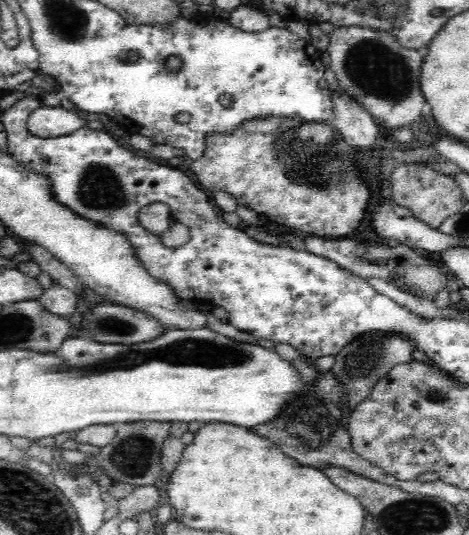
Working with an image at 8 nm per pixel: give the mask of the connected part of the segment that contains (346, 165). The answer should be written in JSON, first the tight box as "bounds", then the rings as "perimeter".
{"bounds":[192,115,372,238],"perimeter":[[[264,115],[260,118],[240,121],[238,125],[232,125],[229,129],[209,130],[208,133],[204,133],[202,148],[204,148],[204,151],[202,151],[200,157],[193,160],[194,165],[192,165],[193,173],[196,175],[196,179],[198,179],[200,184],[212,192],[226,191],[232,194],[237,199],[238,204],[248,206],[254,209],[258,214],[266,214],[270,218],[270,221],[274,221],[274,223],[278,223],[283,227],[289,226],[290,228],[296,229],[296,233],[302,231],[302,233],[306,233],[306,235],[318,235],[326,238],[335,236],[340,238],[352,233],[352,231],[356,231],[356,229],[362,225],[362,221],[370,215],[368,207],[372,205],[372,187],[370,187],[370,183],[366,181],[368,167],[364,169],[364,167],[360,166],[362,159],[367,160],[368,163],[368,158],[364,157],[363,152],[368,149],[360,149],[359,145],[350,145],[347,142],[344,143],[343,138],[339,135],[338,129],[335,128],[332,123],[326,121],[302,120],[302,118],[297,116]]]}

